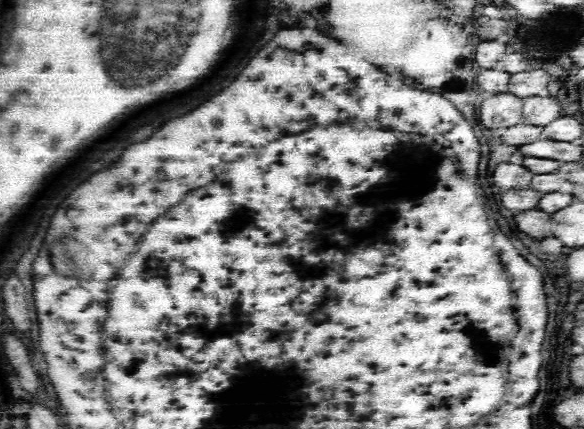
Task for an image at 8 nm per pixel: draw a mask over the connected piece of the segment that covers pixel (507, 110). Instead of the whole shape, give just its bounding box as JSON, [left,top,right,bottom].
[480,93,524,129]

